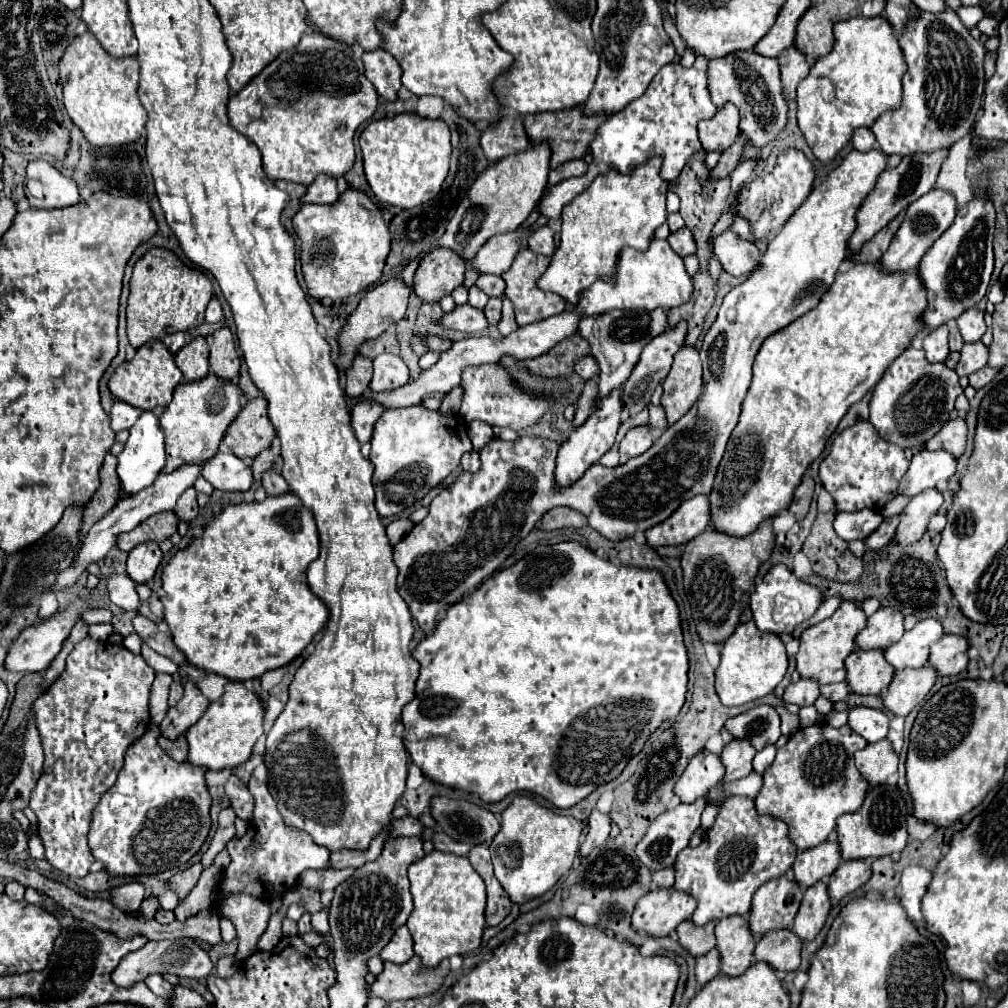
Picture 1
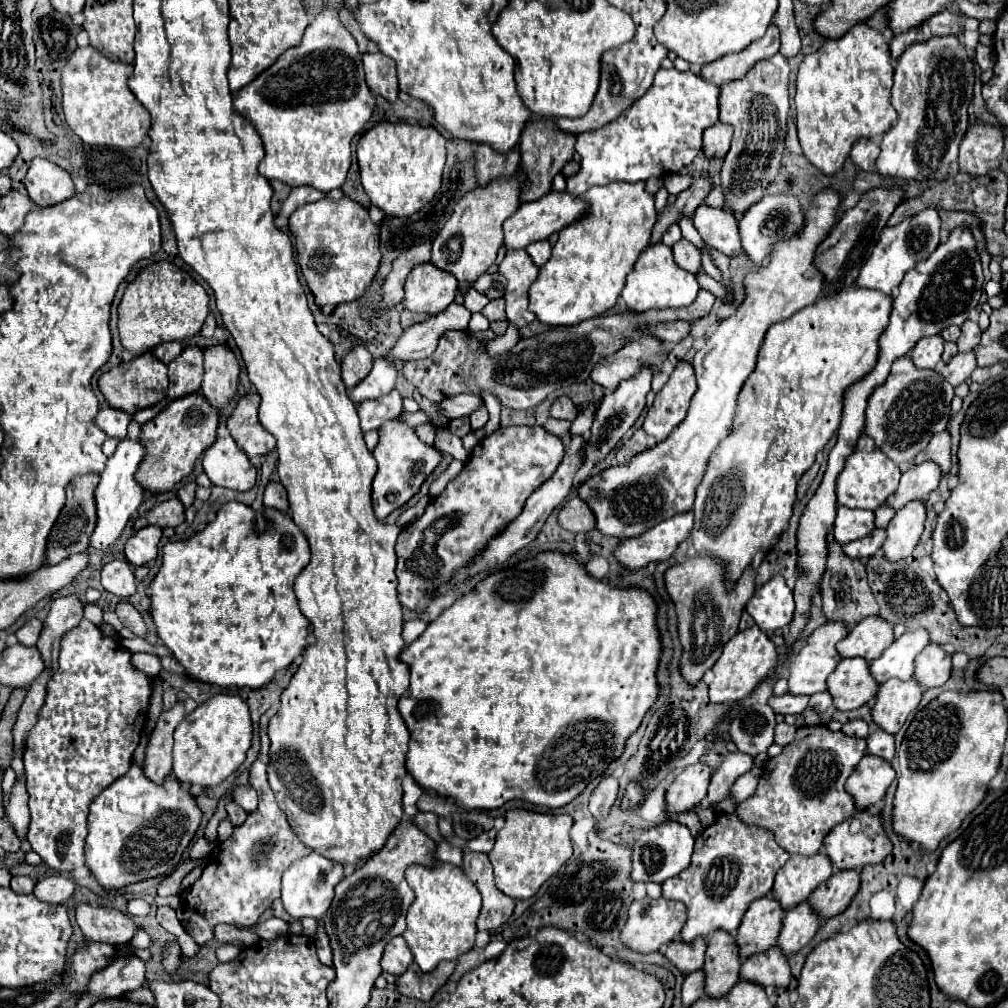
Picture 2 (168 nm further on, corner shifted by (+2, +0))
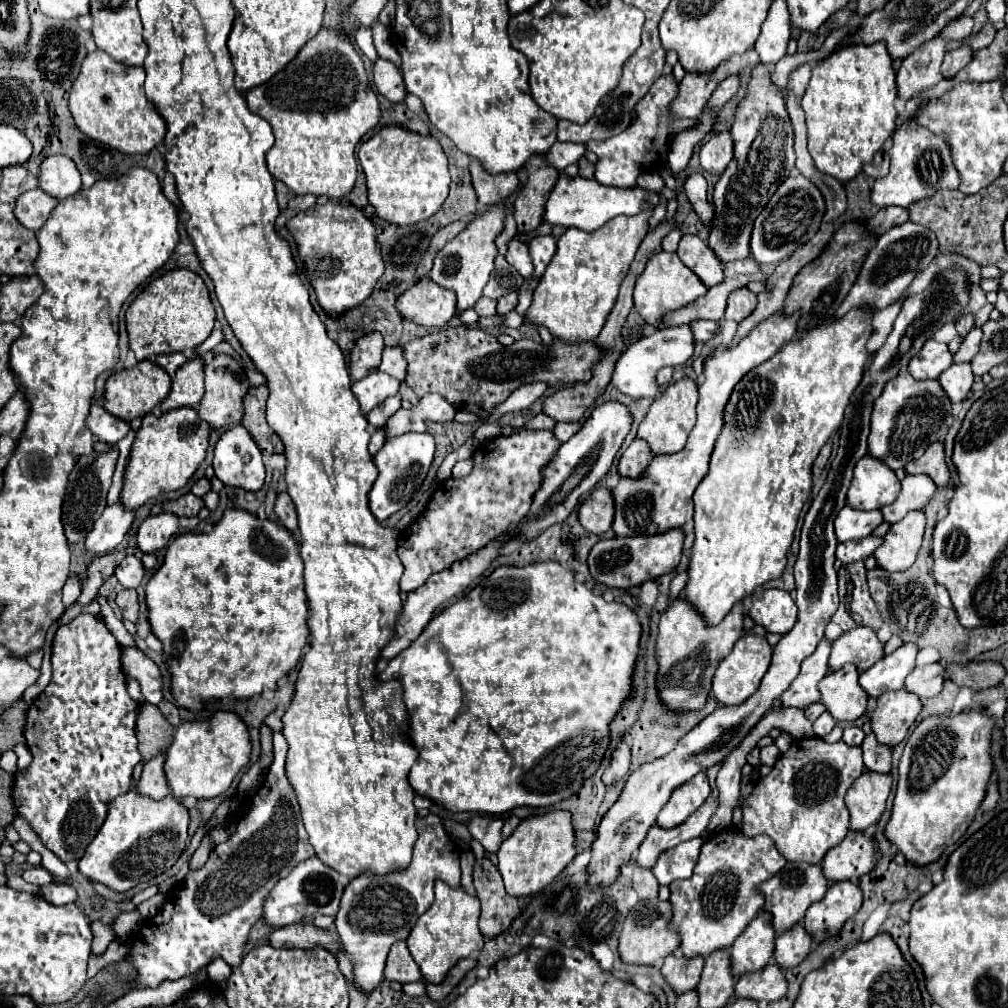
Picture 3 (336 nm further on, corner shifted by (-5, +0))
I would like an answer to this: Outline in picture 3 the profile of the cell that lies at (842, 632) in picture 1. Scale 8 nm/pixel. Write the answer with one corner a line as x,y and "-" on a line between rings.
822,638
812,656
802,662
800,674
794,678
790,688
780,696
782,706
806,708
812,702
818,702
818,682
828,674
828,658
832,650
832,640

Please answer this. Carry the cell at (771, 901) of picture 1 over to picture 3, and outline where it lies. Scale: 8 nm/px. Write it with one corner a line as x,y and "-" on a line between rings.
760,912
730,948
734,976
738,978
746,972
764,968
774,958
774,940
776,932
770,914

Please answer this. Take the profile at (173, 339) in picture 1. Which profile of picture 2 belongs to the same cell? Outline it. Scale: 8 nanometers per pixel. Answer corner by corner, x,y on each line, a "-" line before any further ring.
167,342
167,344
161,344
159,348
153,348
151,350
155,358
159,358
163,364
169,364
171,360
175,360
181,352
183,352
183,344
181,342

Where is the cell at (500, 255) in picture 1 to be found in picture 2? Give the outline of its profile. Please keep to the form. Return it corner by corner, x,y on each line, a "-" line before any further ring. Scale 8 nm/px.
565,190
549,192
549,194
541,196
535,202
525,202
523,206
519,206
515,216
511,216
511,220
507,220
507,224
503,224
505,246
507,248
525,248
529,242
549,238
553,232
559,232
561,228
581,220
581,216
585,216
589,212
587,206
589,204
585,200
579,200
577,196
573,196
573,194
565,192

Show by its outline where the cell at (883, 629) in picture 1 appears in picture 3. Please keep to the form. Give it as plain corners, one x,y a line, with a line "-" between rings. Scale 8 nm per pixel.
858,626
844,632
832,644
830,670
840,670
844,664
854,664
860,672
874,666
884,658
884,642
878,640
876,630
868,626

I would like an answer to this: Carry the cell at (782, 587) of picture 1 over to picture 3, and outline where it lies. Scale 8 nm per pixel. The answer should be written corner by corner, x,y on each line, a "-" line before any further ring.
770,588
758,596
752,596
750,616
768,632
786,634
794,626
794,620
798,620
798,606
792,600
790,592

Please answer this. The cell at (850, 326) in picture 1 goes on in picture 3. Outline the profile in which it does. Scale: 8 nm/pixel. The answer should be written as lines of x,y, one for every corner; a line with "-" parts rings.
856,308
842,318
802,332
800,338
786,342
774,358
750,370
734,388
724,412
724,430
710,458
710,470
694,492
696,542
692,546
684,596
708,624
718,624
756,586
782,574
800,510
812,490
812,464
820,448
840,428
850,396
870,360
866,342
874,332
872,316
872,308

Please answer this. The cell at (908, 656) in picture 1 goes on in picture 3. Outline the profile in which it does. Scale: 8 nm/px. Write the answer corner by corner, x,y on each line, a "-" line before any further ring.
902,644
896,652
884,656
868,668
866,672
860,674
860,686
874,698
888,690
900,690
904,688
904,680
910,670
914,670
918,646
916,644

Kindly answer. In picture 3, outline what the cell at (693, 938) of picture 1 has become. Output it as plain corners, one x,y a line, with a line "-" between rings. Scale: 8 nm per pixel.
672,952
664,960
662,974
666,976
666,980
670,982
670,986
678,994
684,994
684,992
694,990
698,986
702,968
704,968
704,958
702,956
686,960
686,956
682,956
680,952

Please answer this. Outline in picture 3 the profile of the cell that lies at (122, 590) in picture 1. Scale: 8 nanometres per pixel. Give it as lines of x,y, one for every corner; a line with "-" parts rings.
128,554
118,566
116,566
116,572
114,576
118,578
118,582
122,584
122,588
130,588
130,590
136,590
144,578
144,566
140,562
138,556
134,554

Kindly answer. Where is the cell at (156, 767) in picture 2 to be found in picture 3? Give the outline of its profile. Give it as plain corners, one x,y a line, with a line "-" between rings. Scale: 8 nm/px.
166,750
144,764
142,778
138,780
138,792
152,800
162,800
170,794
170,788
166,788
166,776
162,776
162,760
166,760

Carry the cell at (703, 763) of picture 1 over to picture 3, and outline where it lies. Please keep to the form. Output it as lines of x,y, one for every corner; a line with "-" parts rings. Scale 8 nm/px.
700,772
694,776
694,780
688,780
682,784
682,788
676,788
662,812
658,814
658,826
662,828
674,828
682,824
692,812
696,812
706,798
710,796
710,784
706,772

